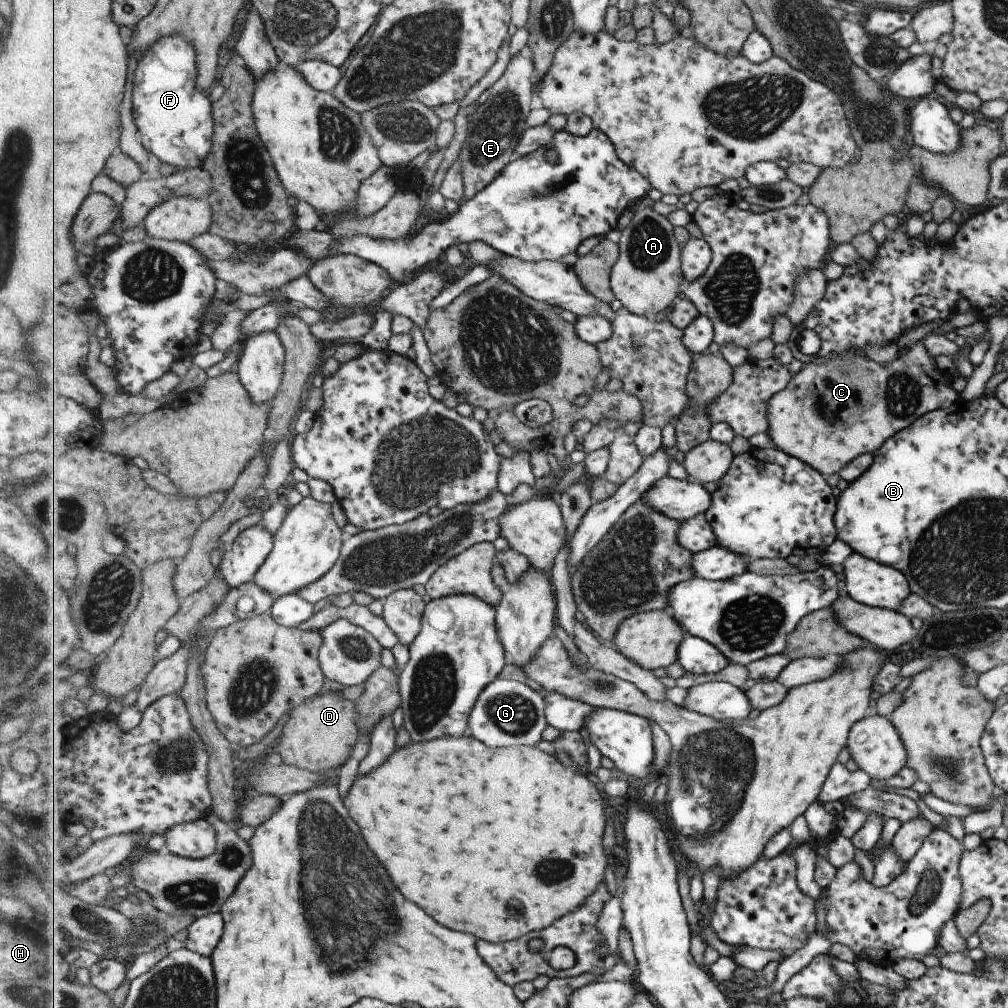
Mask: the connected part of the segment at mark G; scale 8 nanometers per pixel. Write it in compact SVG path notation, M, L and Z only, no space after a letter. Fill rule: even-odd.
M496 679L491 682L469 714L469 728L475 738L491 748L536 746L543 740L543 732L550 724L545 714L544 692L531 682Z

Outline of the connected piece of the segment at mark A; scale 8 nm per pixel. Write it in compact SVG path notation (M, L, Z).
M652 207L639 208L631 223L621 232L618 242L620 257L612 270L610 279L616 298L622 303L623 309L627 309L633 314L654 317L659 312L667 310L681 294L681 285L687 280L682 269L682 247L675 238L673 227L673 223L668 217L658 214Z

